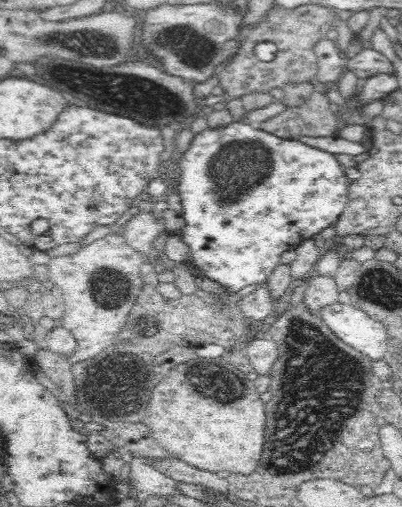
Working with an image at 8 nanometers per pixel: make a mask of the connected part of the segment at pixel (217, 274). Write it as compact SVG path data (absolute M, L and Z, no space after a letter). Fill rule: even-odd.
M231 122L221 129L206 129L194 137L186 153L181 155L181 159L179 165L182 173L177 186L181 197L179 210L182 212L183 220L185 220L181 237L190 247L191 259L194 264L198 264L208 278L220 282L230 293L253 283L263 284L268 274L272 273L273 269L280 264L280 257L284 252L294 250L301 241L310 240L315 233L320 233L322 229L332 225L347 204L347 185L349 184L351 172L344 169L334 158L334 155L304 145L299 140L276 138L262 130L256 130L253 125L248 123Z

